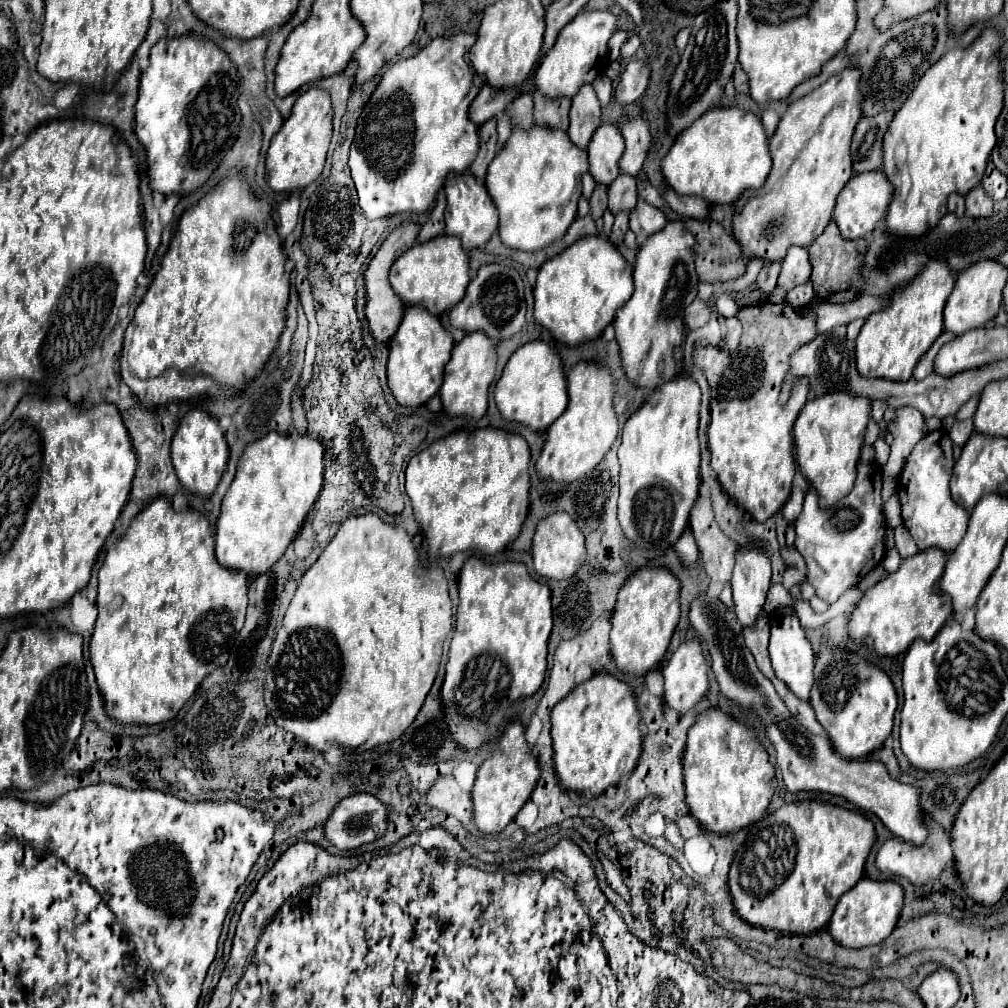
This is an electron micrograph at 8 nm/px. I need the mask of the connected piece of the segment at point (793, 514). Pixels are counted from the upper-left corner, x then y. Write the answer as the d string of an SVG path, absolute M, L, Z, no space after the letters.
M792 487L789 500L782 508L782 514L787 523L791 523L797 519L800 514L804 501L804 492L798 487Z

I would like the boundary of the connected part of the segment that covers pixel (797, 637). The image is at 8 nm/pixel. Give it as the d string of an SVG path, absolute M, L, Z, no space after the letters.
M776 609L772 621L772 637L770 637L770 659L776 677L802 701L810 701L810 689L814 685L814 651L800 625L794 609Z

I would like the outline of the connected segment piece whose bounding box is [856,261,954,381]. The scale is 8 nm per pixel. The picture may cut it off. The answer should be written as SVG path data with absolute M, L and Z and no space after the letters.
M930 261L910 285L894 291L890 307L872 313L856 339L856 365L862 377L882 377L890 381L908 381L918 359L944 331L942 311L952 293L954 279L944 261Z

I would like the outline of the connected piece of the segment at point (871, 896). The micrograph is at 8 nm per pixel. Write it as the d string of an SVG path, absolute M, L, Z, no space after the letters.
M862 877L850 891L846 891L828 923L828 931L838 941L838 945L848 949L862 949L868 945L882 943L892 929L896 927L900 909L902 909L904 891L894 881L872 881L868 877Z

